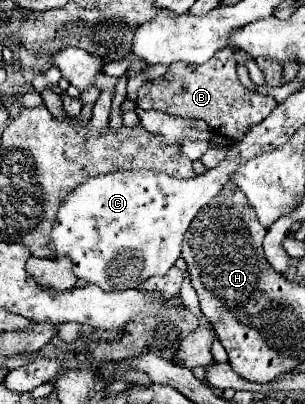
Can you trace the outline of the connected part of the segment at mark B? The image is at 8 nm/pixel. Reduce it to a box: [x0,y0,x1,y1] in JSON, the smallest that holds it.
[136,47,278,137]

